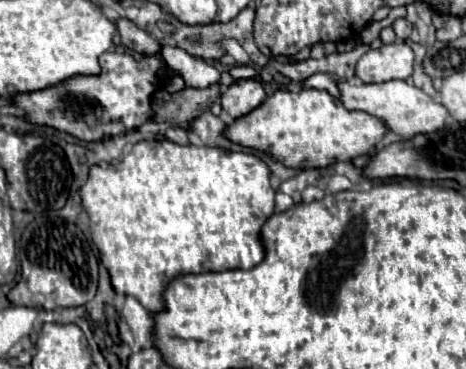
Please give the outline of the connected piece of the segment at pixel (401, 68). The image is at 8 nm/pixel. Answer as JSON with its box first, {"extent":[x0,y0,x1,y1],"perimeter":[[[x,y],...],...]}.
{"extent":[355,41,415,83],"perimeter":[[[403,41],[367,51],[355,69],[363,83],[385,83],[391,79],[409,79],[413,75],[415,53]]]}

